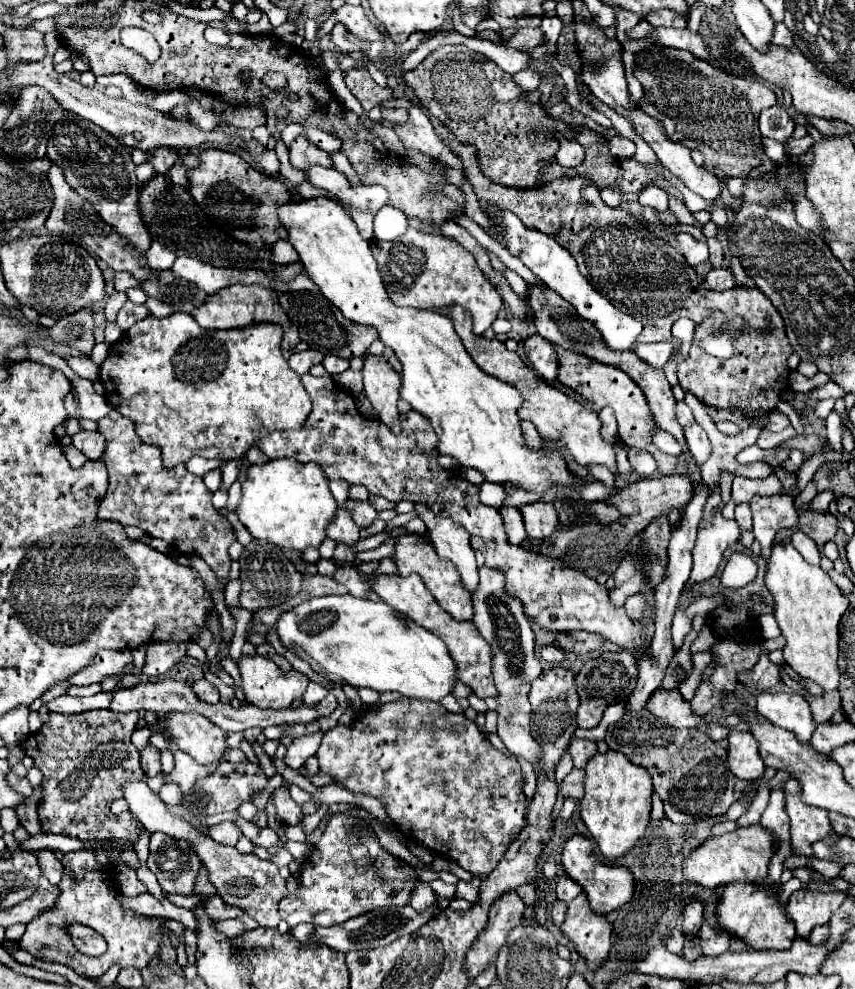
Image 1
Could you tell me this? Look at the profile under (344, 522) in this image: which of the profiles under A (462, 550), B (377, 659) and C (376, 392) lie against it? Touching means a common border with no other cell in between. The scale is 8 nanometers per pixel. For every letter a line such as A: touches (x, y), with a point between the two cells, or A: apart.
A: apart
B: apart
C: apart

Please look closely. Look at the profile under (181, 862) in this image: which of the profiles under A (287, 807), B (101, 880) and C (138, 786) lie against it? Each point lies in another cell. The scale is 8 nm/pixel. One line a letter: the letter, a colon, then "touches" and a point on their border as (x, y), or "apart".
A: apart
B: apart
C: touches (171, 835)

